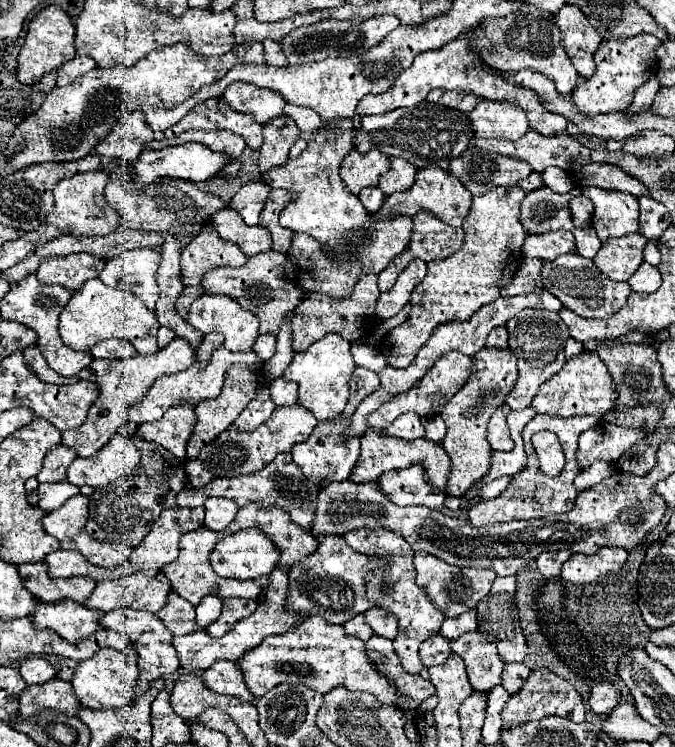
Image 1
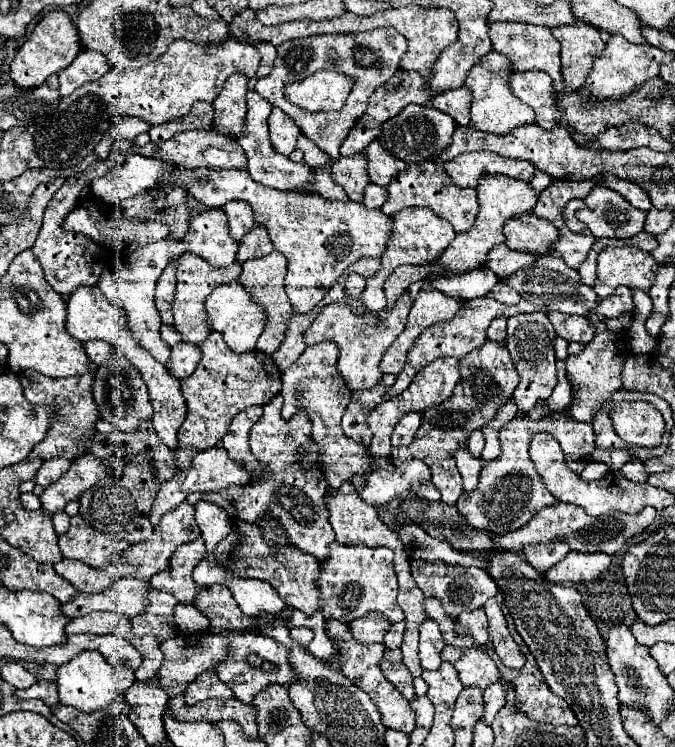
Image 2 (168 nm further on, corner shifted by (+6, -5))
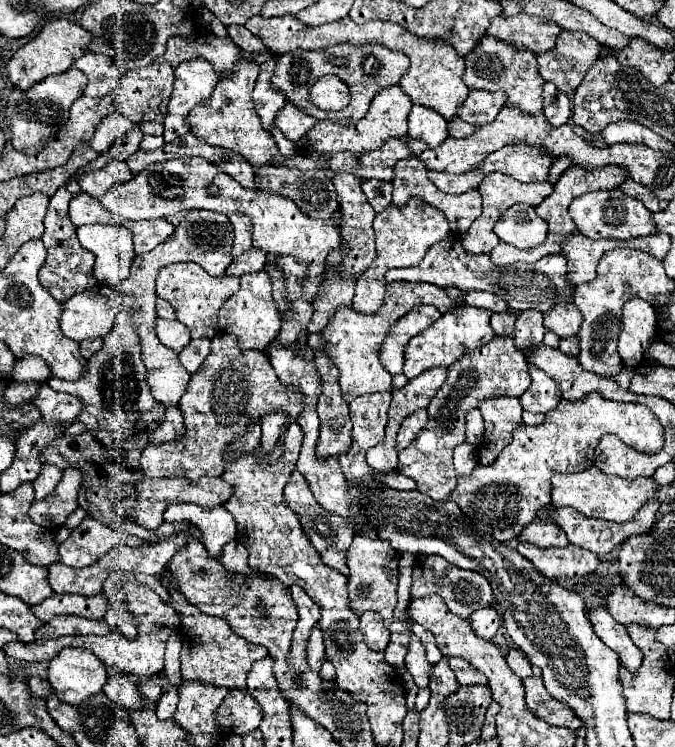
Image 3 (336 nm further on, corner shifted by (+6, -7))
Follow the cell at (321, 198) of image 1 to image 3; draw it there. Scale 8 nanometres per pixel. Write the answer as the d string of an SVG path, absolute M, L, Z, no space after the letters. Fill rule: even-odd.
M348 43L326 47L322 51L290 51L278 59L272 85L274 89L280 89L286 93L286 99L298 107L302 107L306 113L316 115L316 119L330 119L340 125L354 125L358 123L368 107L370 101L386 87L398 85L400 77L408 69L408 57L400 51L390 51L382 45L366 45L366 47L354 47ZM320 75L336 75L342 83L350 89L350 105L342 111L322 111L314 103L310 103L310 97L306 91L306 85L314 85L314 81L320 79Z

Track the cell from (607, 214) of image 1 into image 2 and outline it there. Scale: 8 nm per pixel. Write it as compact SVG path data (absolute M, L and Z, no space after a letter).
M594 187L584 199L586 207L578 211L578 219L588 225L594 237L628 239L644 229L646 211L634 209L612 189Z

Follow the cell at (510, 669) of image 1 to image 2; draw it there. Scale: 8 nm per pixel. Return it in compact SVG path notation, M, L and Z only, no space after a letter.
M506 681L492 683L492 685L484 691L484 703L486 703L484 721L486 721L486 723L492 723L494 715L506 705Z

